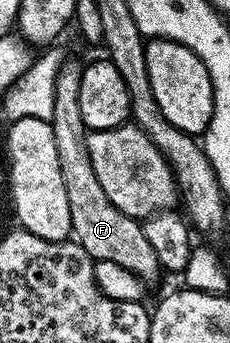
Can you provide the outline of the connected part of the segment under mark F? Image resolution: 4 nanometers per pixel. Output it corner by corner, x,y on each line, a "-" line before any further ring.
65,61
56,77
54,112
50,119
54,132
54,148
58,148
58,168
62,168
62,184
66,184
66,204
70,204
71,237
96,262
111,260
113,264
122,264
122,268
137,274
141,282
151,284
162,274
162,267
158,256
154,256
154,248
150,248
150,240
146,240
143,225
137,219
126,216
126,212
114,208
114,204
110,204
110,196
106,196
98,175
94,173
94,164
90,164
90,131
82,120
82,104
78,104
81,84
81,67

